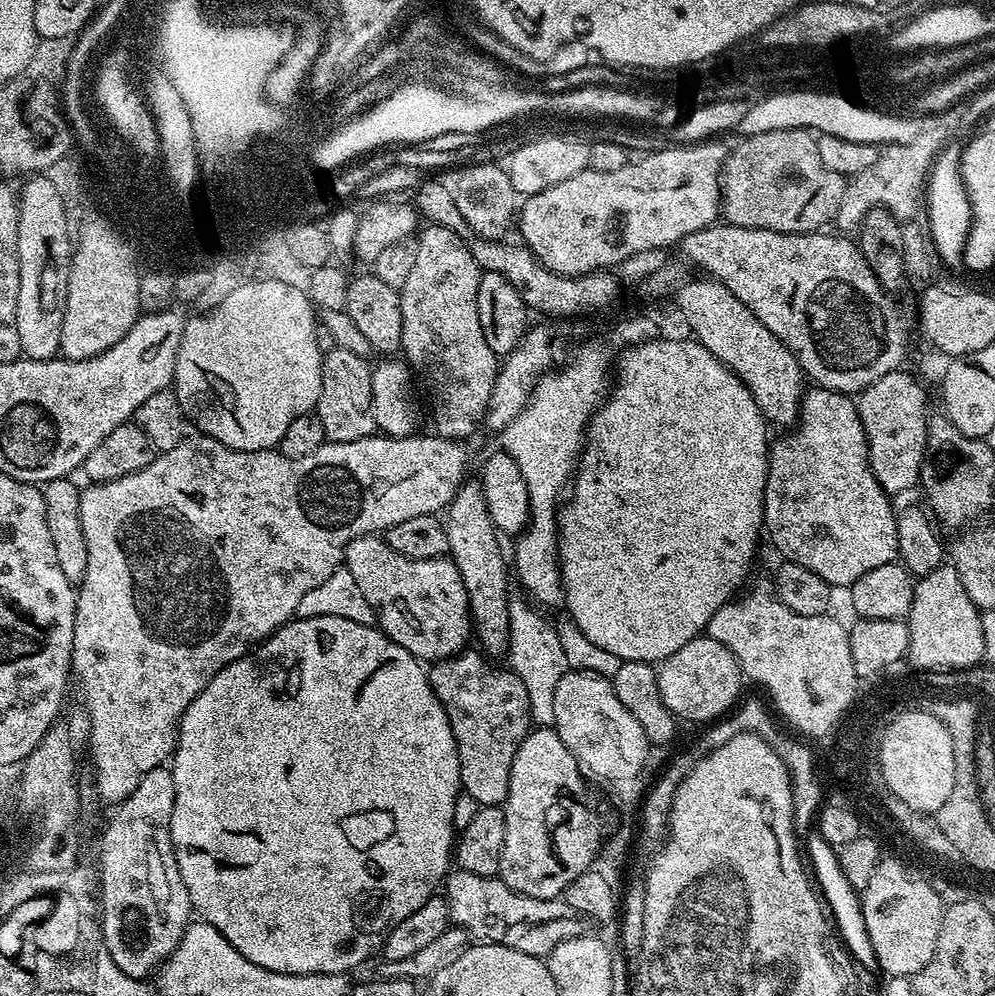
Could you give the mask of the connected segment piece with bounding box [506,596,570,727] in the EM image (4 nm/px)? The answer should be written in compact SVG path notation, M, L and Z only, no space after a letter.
M516 596L509 599L508 617L508 660L509 669L518 674L529 695L531 714L529 719L537 727L551 727L554 720L554 692L558 682L570 669L563 653L562 644L558 639L555 625L538 612L531 603L526 604Z

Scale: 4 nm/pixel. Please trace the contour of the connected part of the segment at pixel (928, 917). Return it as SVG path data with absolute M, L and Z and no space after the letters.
M881 858L866 890L860 896L860 909L866 922L866 931L873 943L879 971L889 976L911 978L936 949L940 919L945 905L940 896L924 880L919 871L911 872L908 864L899 858Z

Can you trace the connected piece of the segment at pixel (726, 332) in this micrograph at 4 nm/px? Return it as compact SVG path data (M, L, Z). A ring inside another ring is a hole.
M700 279L704 280L692 280L676 292L676 308L684 315L692 331L689 333L748 387L769 425L793 423L799 415L799 401L806 386L806 377L796 355L774 338L774 334L770 334L770 330L766 330L752 311L738 302L719 280Z

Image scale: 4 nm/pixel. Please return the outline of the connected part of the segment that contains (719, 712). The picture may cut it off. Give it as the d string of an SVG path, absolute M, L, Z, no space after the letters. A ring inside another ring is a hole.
M707 634L696 636L686 642L682 650L670 654L659 665L656 673L658 694L662 702L681 721L712 722L723 717L741 699L740 680L742 673L735 654Z

